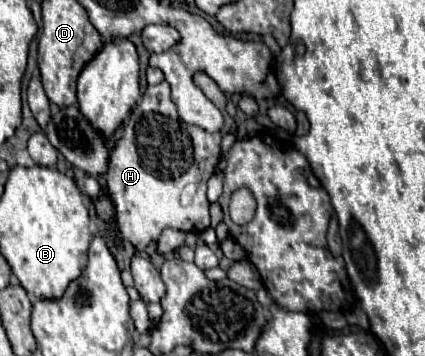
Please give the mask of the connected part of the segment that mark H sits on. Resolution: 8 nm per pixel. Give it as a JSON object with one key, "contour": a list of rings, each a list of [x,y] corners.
{"contour":[[[195,74],[193,80],[225,116],[223,130],[208,133],[197,126],[183,124],[171,100],[171,86],[161,82],[147,86],[111,156],[107,186],[117,210],[115,222],[121,236],[141,254],[145,254],[145,248],[155,242],[165,228],[193,234],[209,228],[207,178],[219,161],[221,136],[235,130],[235,120],[225,112],[225,94],[207,74]]]}

